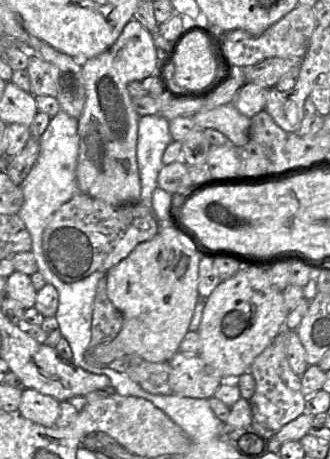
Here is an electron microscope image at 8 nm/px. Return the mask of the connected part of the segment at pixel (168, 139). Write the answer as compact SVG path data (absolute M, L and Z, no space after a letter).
M159 114L144 115L138 121L136 158L141 180L140 203L153 210L153 191L158 187L157 179L162 156L173 141L169 131L169 120Z

